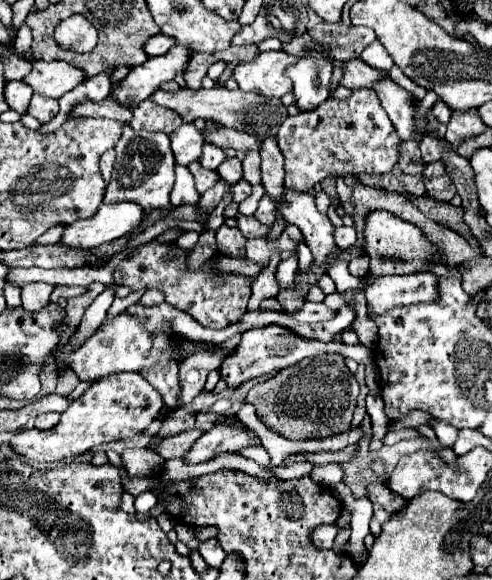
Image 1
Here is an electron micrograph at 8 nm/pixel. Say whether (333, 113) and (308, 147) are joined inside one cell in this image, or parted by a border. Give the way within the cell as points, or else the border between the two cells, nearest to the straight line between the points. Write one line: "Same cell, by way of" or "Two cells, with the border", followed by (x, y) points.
Same cell, by way of (321, 129)

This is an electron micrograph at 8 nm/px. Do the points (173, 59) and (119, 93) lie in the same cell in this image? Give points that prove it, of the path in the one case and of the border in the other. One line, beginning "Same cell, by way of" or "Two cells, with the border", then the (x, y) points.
Same cell, by way of (144, 77)

